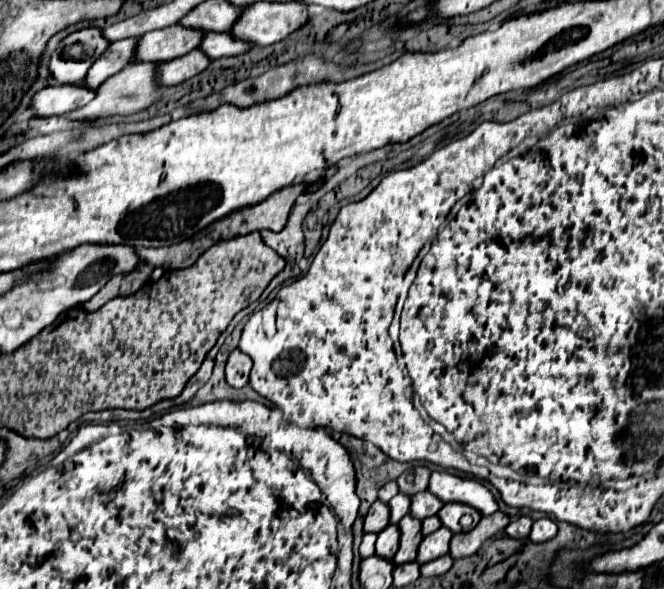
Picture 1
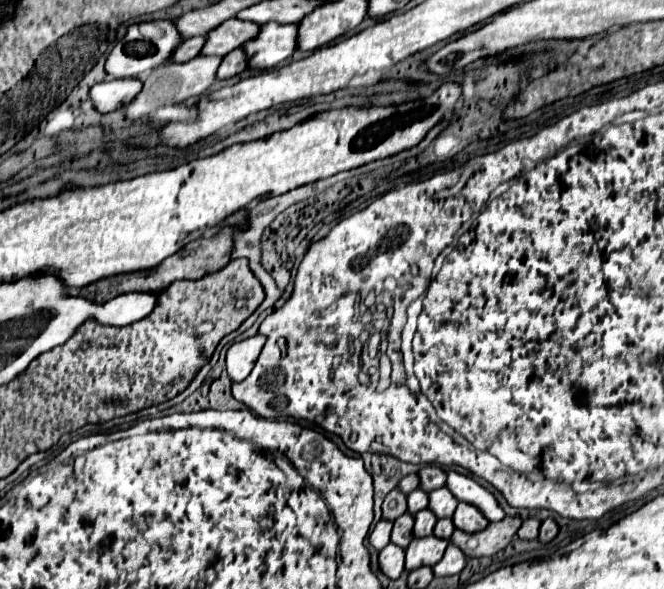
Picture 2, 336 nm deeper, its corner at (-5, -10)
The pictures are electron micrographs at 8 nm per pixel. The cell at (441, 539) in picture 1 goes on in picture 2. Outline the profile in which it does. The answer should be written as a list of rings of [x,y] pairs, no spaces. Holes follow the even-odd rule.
[[[435,535],[415,537],[409,543],[409,547],[405,549],[407,551],[405,571],[413,571],[413,569],[419,569],[423,565],[433,567],[437,561],[441,561],[447,545],[449,545],[449,541],[443,541],[441,537],[435,537]]]

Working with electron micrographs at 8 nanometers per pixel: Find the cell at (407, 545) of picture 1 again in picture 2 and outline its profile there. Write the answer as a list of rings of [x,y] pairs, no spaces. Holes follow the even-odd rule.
[[[421,509],[415,513],[415,527],[413,527],[413,535],[415,537],[427,537],[433,533],[433,527],[437,523],[437,517],[431,509]]]

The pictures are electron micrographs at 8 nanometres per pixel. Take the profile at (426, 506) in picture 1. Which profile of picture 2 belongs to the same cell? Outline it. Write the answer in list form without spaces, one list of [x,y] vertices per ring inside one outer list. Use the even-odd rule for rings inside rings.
[[[439,487],[429,493],[429,509],[441,519],[441,517],[453,517],[457,509],[457,499],[447,487]]]

